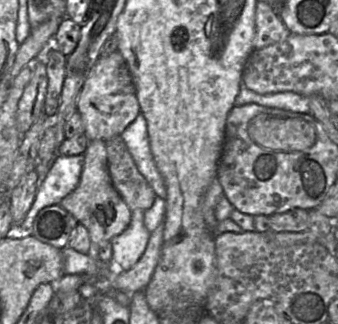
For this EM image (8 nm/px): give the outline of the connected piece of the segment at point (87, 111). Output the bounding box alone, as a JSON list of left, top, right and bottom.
[76,50,140,140]

